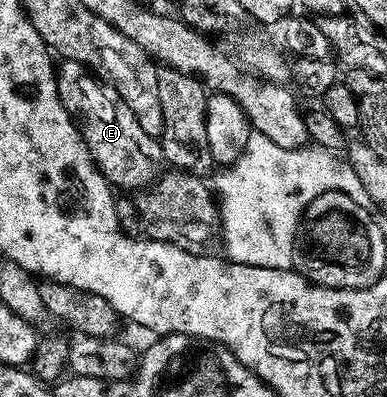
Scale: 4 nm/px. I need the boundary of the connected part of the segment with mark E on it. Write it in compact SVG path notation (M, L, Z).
M63 59L58 64L55 80L57 81L57 93L61 97L61 105L65 105L65 109L75 120L75 124L79 127L79 136L85 141L93 161L99 167L99 172L106 177L112 188L124 187L122 189L124 192L135 193L142 188L150 187L163 174L165 160L162 142L149 137L149 133L145 133L145 129L141 129L137 117L133 117L133 109L129 109L129 105L125 105L123 98L112 89L110 83L100 81L90 67L72 59Z

